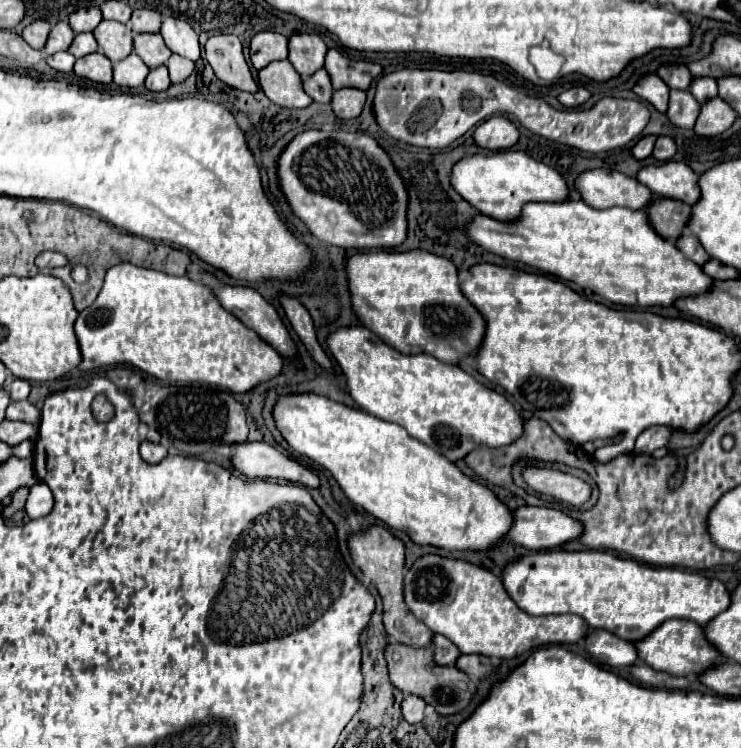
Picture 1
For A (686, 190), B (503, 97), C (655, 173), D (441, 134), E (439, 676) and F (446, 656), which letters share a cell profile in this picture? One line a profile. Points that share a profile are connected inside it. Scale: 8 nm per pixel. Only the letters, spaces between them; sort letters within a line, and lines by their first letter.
A C
B D
E
F

